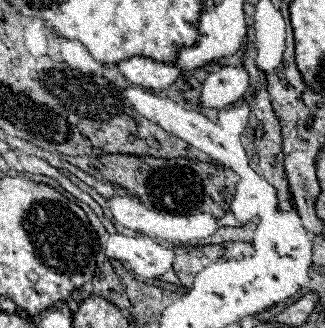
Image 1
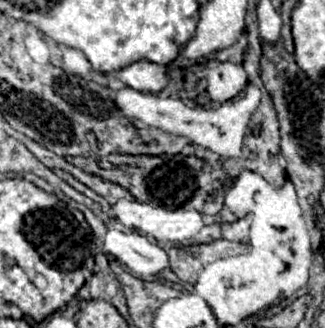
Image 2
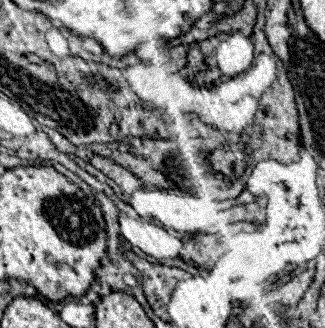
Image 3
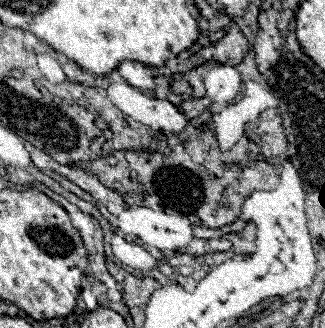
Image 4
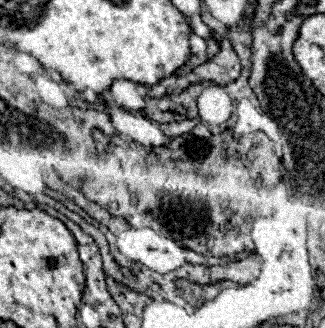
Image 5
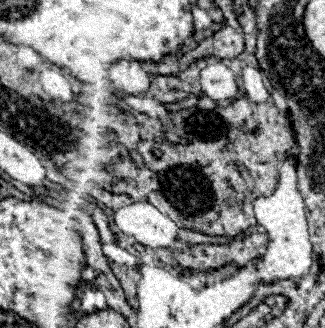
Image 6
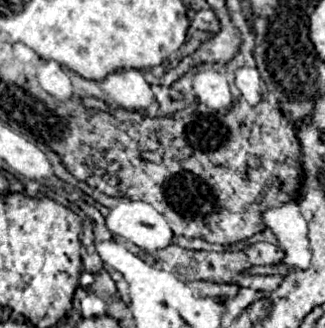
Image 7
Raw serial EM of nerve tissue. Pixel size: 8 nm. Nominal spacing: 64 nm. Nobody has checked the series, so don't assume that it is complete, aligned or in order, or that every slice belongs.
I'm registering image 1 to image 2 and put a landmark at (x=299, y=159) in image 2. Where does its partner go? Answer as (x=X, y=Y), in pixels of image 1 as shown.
(x=302, y=166)

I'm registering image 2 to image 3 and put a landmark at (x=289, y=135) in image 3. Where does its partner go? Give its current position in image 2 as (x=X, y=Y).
(x=272, y=157)

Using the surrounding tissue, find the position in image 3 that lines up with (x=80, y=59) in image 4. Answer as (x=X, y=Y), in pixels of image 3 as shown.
(x=95, y=43)

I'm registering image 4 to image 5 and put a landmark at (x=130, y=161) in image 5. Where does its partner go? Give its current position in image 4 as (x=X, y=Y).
(x=138, y=141)

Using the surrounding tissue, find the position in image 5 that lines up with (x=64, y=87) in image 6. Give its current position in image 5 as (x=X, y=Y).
(x=59, y=98)

